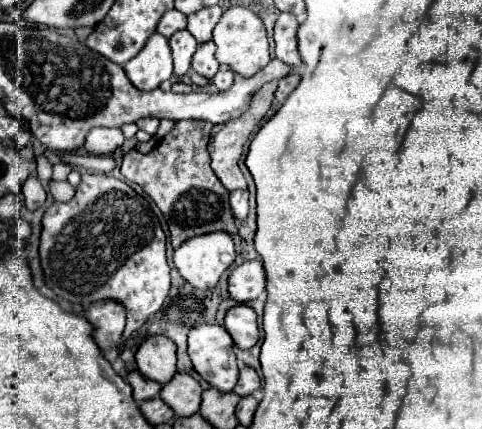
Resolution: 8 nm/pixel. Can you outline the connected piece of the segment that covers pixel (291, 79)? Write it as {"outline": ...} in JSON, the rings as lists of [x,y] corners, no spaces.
{"outline":[[[289,72],[285,78],[279,80],[277,90],[275,90],[275,98],[277,98],[279,102],[285,102],[285,98],[287,98],[295,88],[297,88],[299,80],[301,80],[301,76],[299,76],[297,72]]]}

